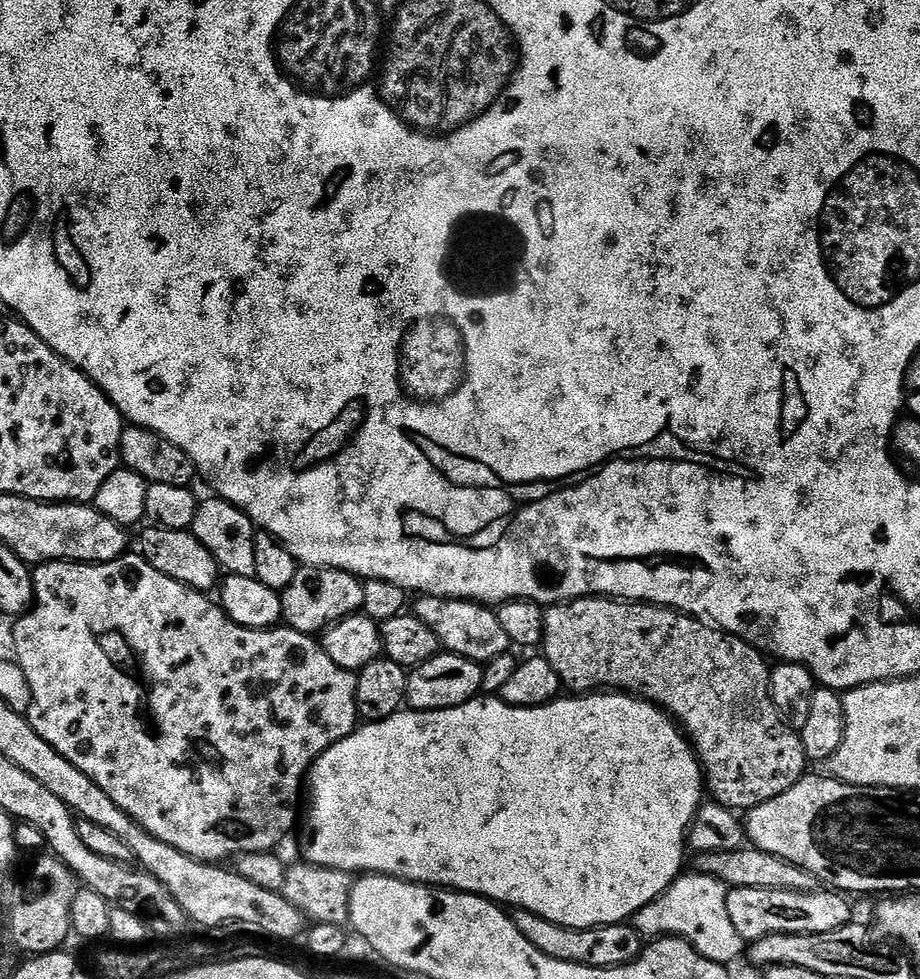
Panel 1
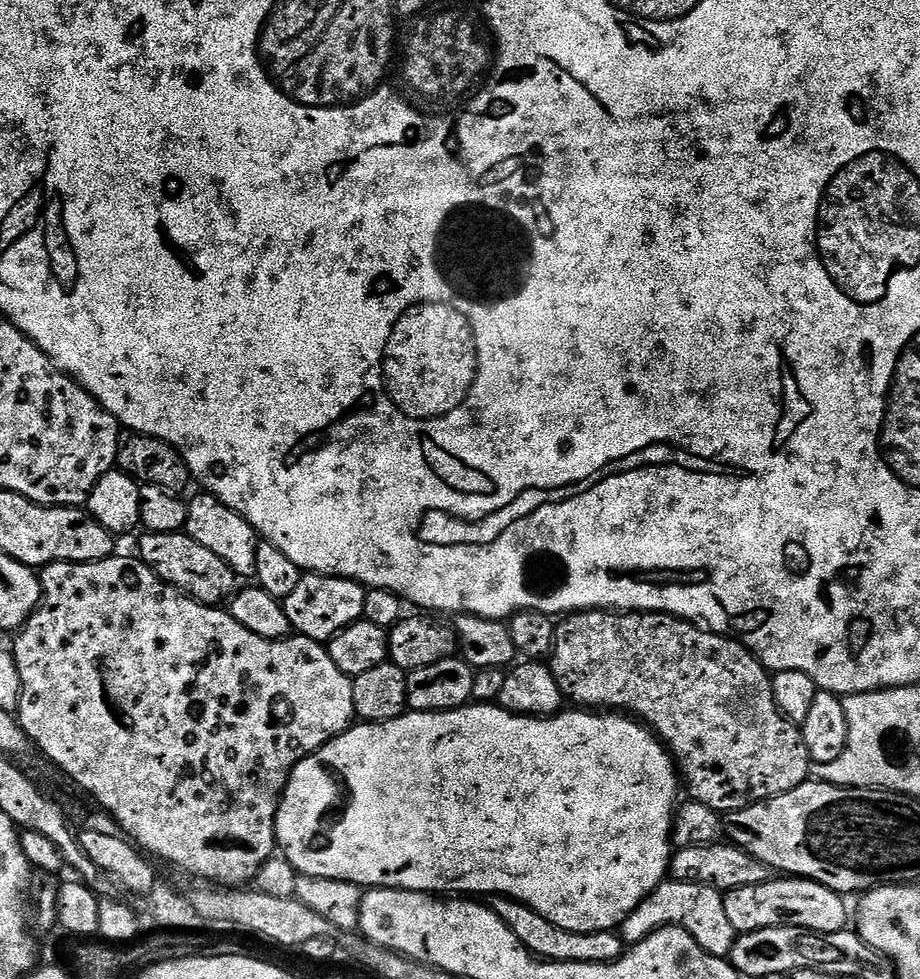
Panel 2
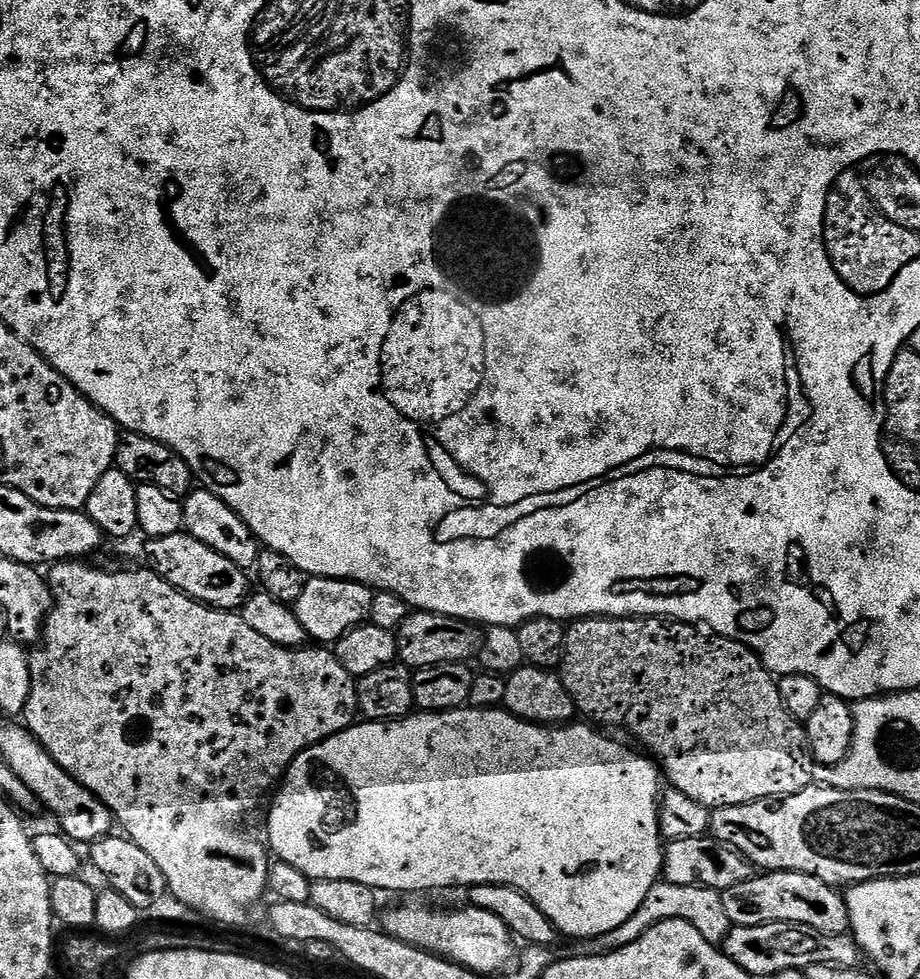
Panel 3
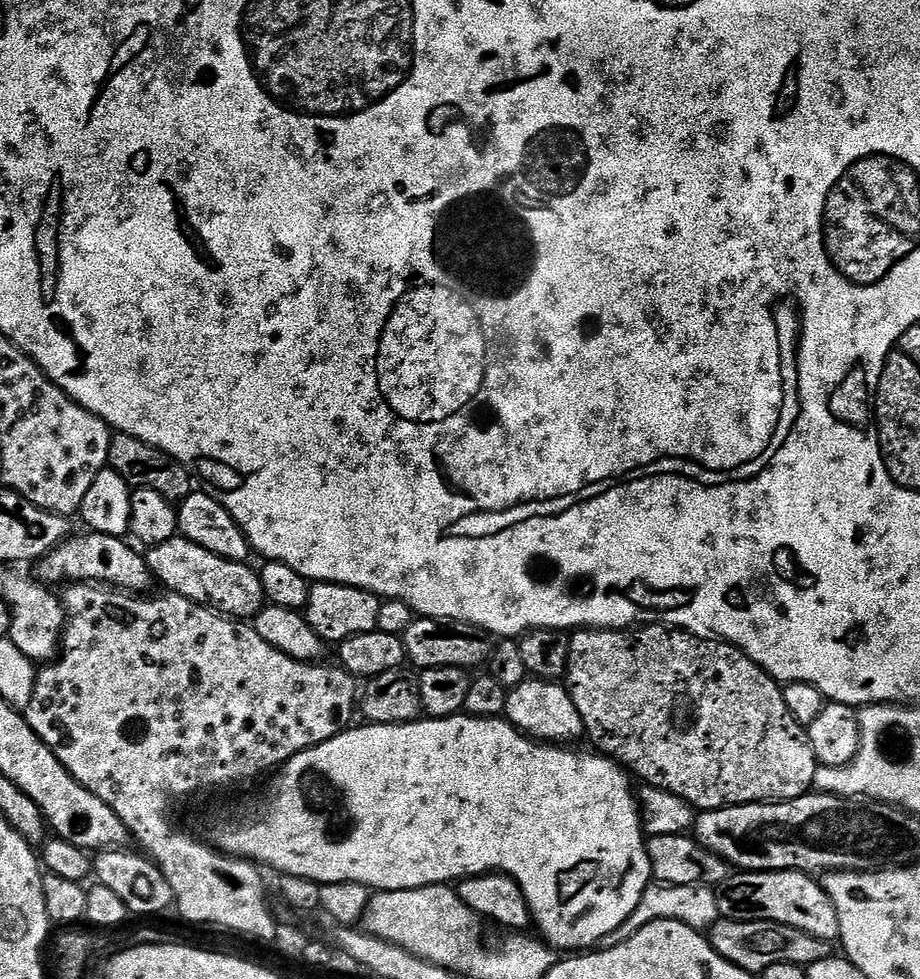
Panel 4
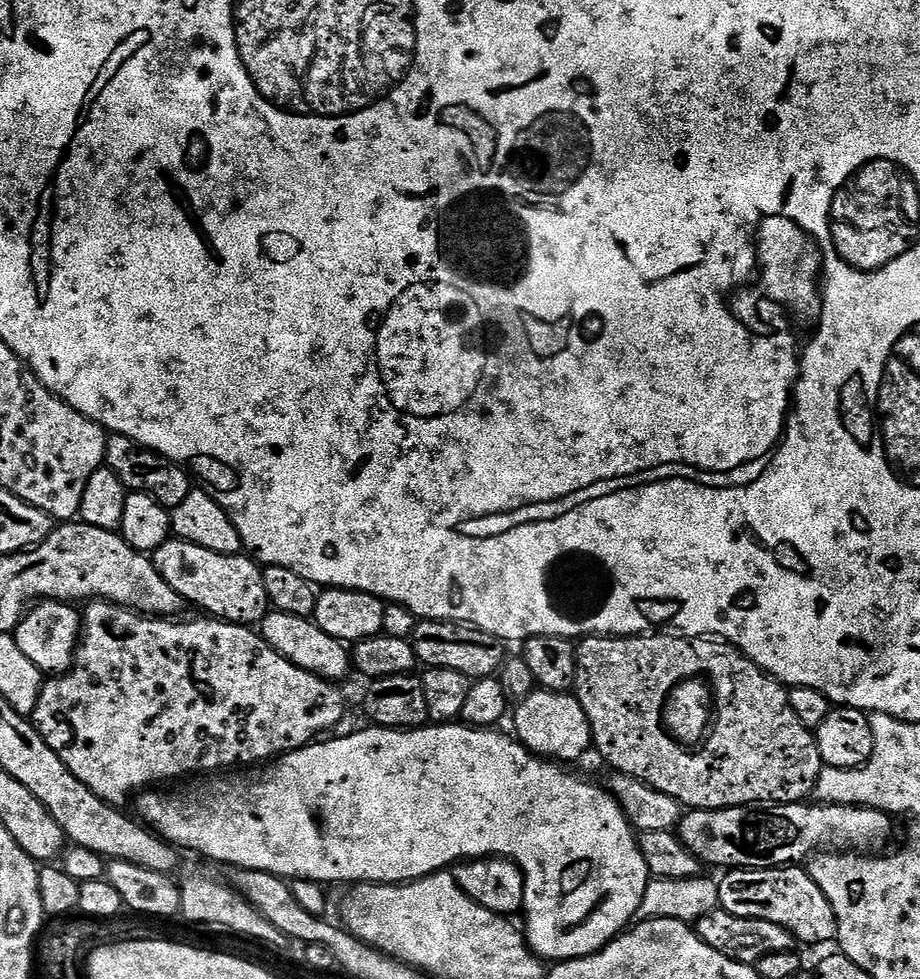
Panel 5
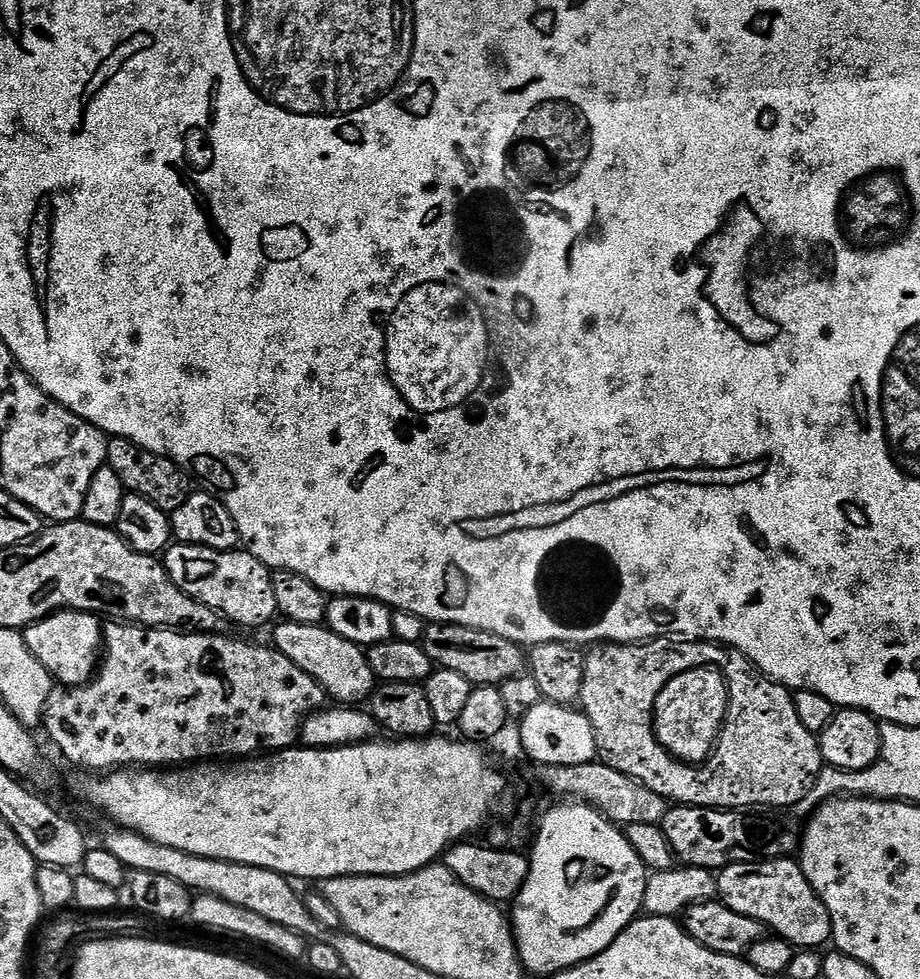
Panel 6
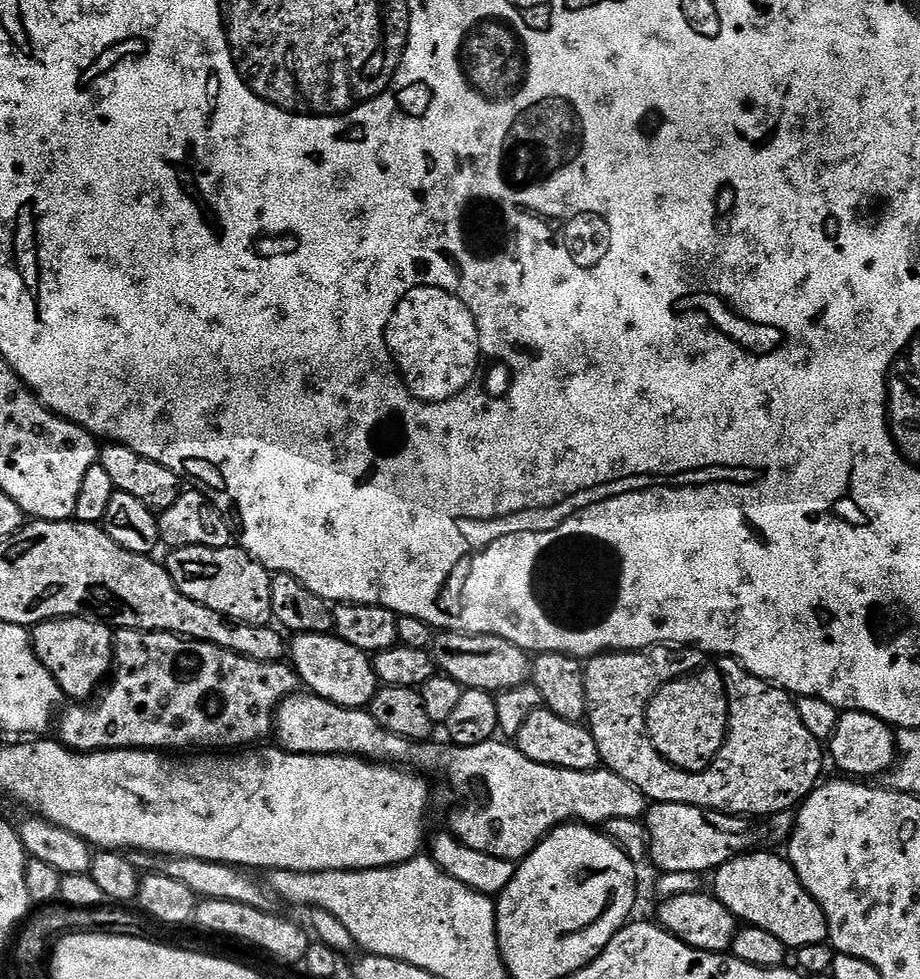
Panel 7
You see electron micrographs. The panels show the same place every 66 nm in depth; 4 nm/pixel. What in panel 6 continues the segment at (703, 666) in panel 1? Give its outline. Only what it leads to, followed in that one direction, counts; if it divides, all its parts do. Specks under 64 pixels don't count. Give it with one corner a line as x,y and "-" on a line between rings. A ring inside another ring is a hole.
657,638
651,642
641,642
638,644
610,644
603,643
593,647
591,651
584,657
584,677
582,678
582,690
580,691
579,707
585,716
590,718
590,726
594,726
594,738
596,739
596,751
599,759
606,766
610,766
614,770
618,770
622,774
626,774
630,778
634,778
638,782
645,784
650,790
654,790
654,794
662,794
662,798
671,802
676,806
691,806
694,808
718,808
721,810
756,810
752,808
788,808
791,809
799,800
806,798
806,794
810,794
810,790
814,786
814,782
819,778
820,773
824,771
826,765
824,756
820,752
820,742
817,733
806,730
806,726
802,726
802,721
798,718
798,710
794,710
794,702
792,701
793,693
784,685
779,684
777,680
771,680
769,676
765,676
756,665
750,663
741,652
729,650
727,647
721,646
715,642
692,642
687,645
685,652
679,652
676,649
677,641
672,638
-
704,665
715,665
724,674
725,682
728,684
728,715
724,720
719,740
716,743
715,751
704,761
703,764
697,766
695,764
685,764
681,760
677,760
666,749
661,746
655,736
653,728
653,708
660,691
666,686
676,675
682,674
691,668
702,667

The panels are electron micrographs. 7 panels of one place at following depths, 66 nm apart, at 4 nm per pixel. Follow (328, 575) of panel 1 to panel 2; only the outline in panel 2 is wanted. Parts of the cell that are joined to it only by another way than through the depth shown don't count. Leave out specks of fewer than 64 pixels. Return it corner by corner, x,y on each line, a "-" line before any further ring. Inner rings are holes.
304,574
301,575
298,587
282,603
286,618
292,623
293,633
311,640
327,642
346,626
355,624
363,617
366,589
357,580
347,580
341,576

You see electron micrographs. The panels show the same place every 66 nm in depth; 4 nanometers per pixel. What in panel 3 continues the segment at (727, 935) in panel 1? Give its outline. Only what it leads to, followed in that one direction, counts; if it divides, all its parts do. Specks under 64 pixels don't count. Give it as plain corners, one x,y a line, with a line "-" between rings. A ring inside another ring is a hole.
658,882
646,894
642,906
638,906
638,910
634,910
634,914
630,914
630,918
626,918
626,922
622,922
622,926
617,926
615,930
597,936
594,941
595,945
600,946
601,953
616,952
630,942
638,942
638,938
642,938
642,934
646,934
646,930
650,930
663,920
690,922
690,926
694,926
694,930
698,930
698,934
702,934
702,938
706,938
715,945
719,945
733,927
730,918
726,918
726,910
722,907
722,898
719,892
702,886
674,886

